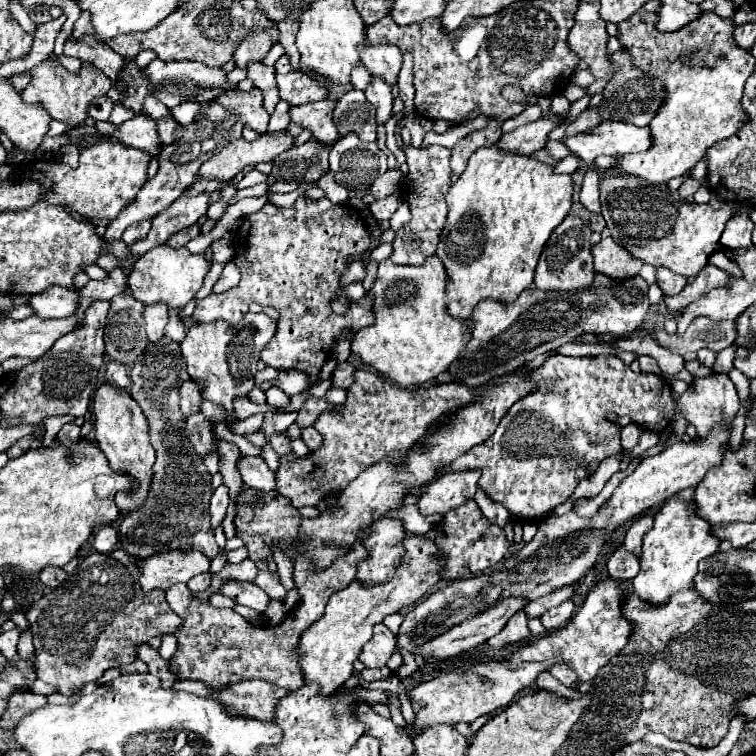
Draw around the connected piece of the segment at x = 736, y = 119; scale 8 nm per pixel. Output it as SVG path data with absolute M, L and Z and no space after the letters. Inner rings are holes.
M640 8L618 24L618 40L630 54L632 66L660 78L666 98L650 122L652 146L640 154L616 156L614 170L644 178L650 184L666 184L670 178L686 174L704 156L706 148L730 138L746 122L738 102L748 76L754 72L754 58L734 44L730 18L724 20L704 12L678 32L658 32L656 20L652 12Z

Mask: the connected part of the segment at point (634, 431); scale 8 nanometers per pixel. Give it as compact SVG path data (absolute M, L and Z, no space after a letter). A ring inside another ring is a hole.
M628 424L622 428L622 448L626 452L630 452L638 444L638 438L640 438L640 426L638 424Z

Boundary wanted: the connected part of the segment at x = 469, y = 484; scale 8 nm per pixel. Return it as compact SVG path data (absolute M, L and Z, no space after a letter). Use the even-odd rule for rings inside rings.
M478 470L450 472L442 478L436 478L416 504L420 514L444 516L446 512L462 506L466 500L474 500L474 494L478 490L478 478Z

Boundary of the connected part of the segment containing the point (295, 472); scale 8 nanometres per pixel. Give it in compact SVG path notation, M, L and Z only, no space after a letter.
M356 370L354 372L354 384L350 388L346 388L346 402L340 406L340 410L332 410L332 412L322 412L318 416L318 420L314 422L314 428L322 434L322 444L318 450L308 452L306 456L296 456L294 452L280 456L280 466L276 470L276 490L290 498L294 508L302 508L302 506L318 506L318 502L322 502L326 496L334 494L334 492L342 492L346 488L346 484L350 484L350 480L354 480L354 476L358 476L358 472L364 472L366 468L370 468L372 464L380 462L382 458L390 456L394 460L394 464L398 464L402 460L402 456L406 454L406 450L418 442L428 424L434 422L442 412L446 410L458 410L464 404L470 404L478 392L482 394L482 386L480 388L470 388L470 386L462 386L456 382L448 382L448 384L432 384L432 386L420 386L420 388L402 388L400 384L390 384L390 380L386 380L384 376L378 376L376 372L368 372L368 370Z

